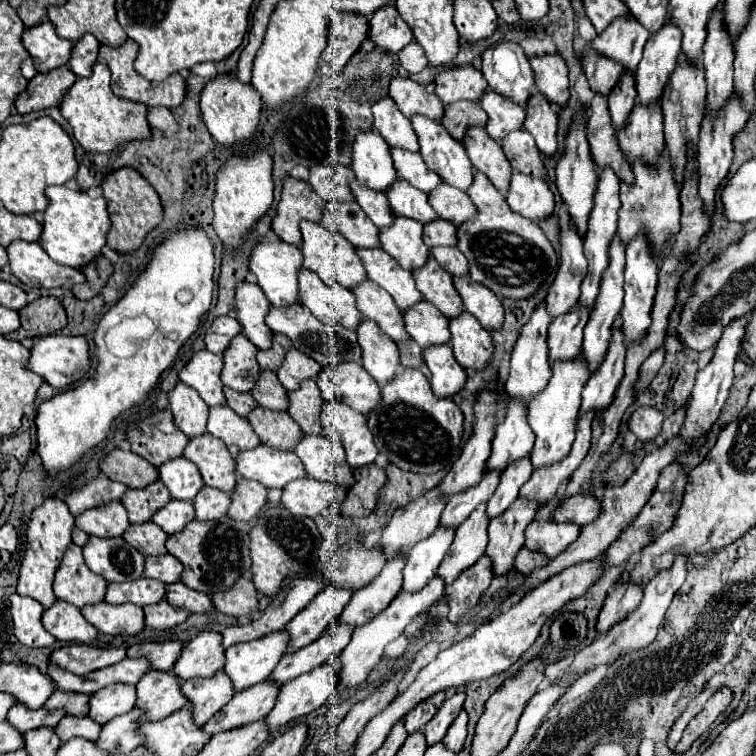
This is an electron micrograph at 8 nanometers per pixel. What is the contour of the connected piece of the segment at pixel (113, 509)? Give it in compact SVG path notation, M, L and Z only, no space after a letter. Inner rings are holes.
M112 502L102 508L92 508L76 516L76 526L84 530L88 536L122 538L130 522L128 522L128 514L122 502Z

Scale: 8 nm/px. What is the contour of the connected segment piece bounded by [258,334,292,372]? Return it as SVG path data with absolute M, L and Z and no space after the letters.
M274 334L272 348L258 352L258 364L262 366L262 370L278 372L278 368L282 366L288 350L292 350L292 342L284 334Z

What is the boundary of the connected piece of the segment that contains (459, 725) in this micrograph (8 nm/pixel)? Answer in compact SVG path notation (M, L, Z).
M462 710L458 714L458 718L452 722L452 726L450 726L448 734L444 736L442 744L446 748L452 748L454 752L458 752L460 746L464 746L464 740L466 740L466 724L468 724L468 714Z

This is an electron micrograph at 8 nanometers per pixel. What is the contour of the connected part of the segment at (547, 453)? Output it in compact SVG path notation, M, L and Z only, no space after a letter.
M578 358L576 362L556 362L552 366L552 378L550 378L548 386L532 402L528 402L528 424L530 424L532 432L536 434L536 444L532 450L534 470L542 468L544 464L560 462L568 456L572 442L574 442L574 434L576 434L580 392L582 392L584 384L588 382L588 378L590 378L590 374L586 370L582 358Z

